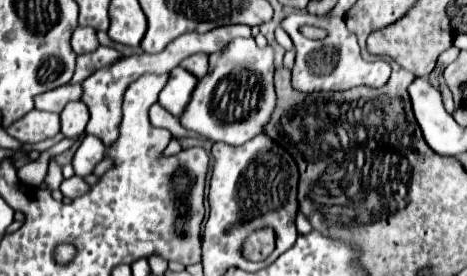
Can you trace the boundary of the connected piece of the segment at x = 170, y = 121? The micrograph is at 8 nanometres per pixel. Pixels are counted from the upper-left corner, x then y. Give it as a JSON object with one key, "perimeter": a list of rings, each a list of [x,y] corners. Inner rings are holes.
{"perimeter":[[[158,102],[153,104],[149,109],[149,120],[153,126],[165,128],[169,130],[173,136],[177,136],[177,138],[194,137],[205,139],[203,136],[199,136],[199,134],[195,134],[183,128],[179,119],[169,114],[169,112],[167,112]]]}

